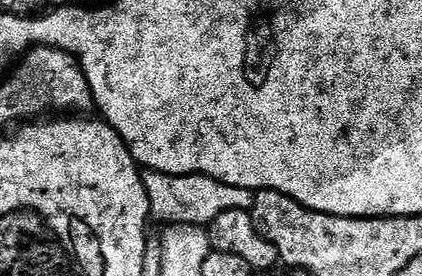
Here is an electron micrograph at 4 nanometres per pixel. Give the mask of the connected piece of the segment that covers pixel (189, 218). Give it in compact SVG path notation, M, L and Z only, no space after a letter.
M147 170L143 174L142 184L148 193L151 216L165 225L206 227L216 217L220 217L220 213L228 213L232 209L249 211L254 204L255 192L224 185L207 175L165 175Z

